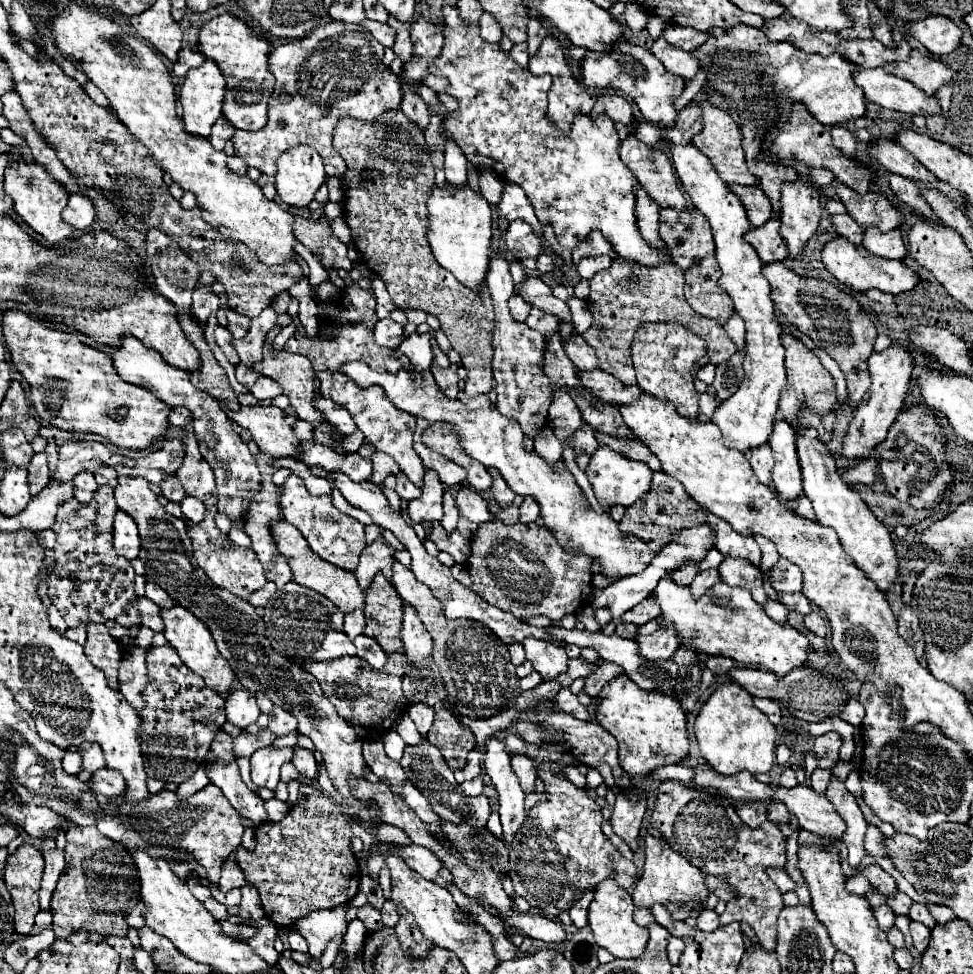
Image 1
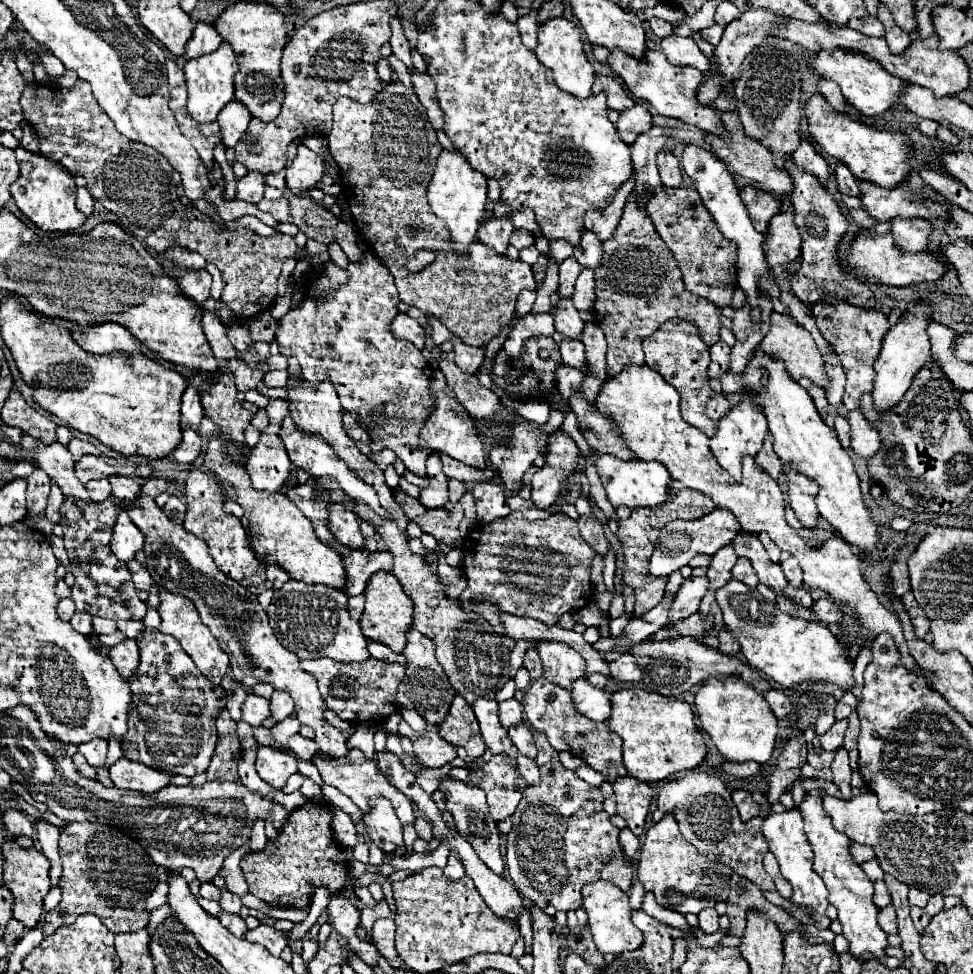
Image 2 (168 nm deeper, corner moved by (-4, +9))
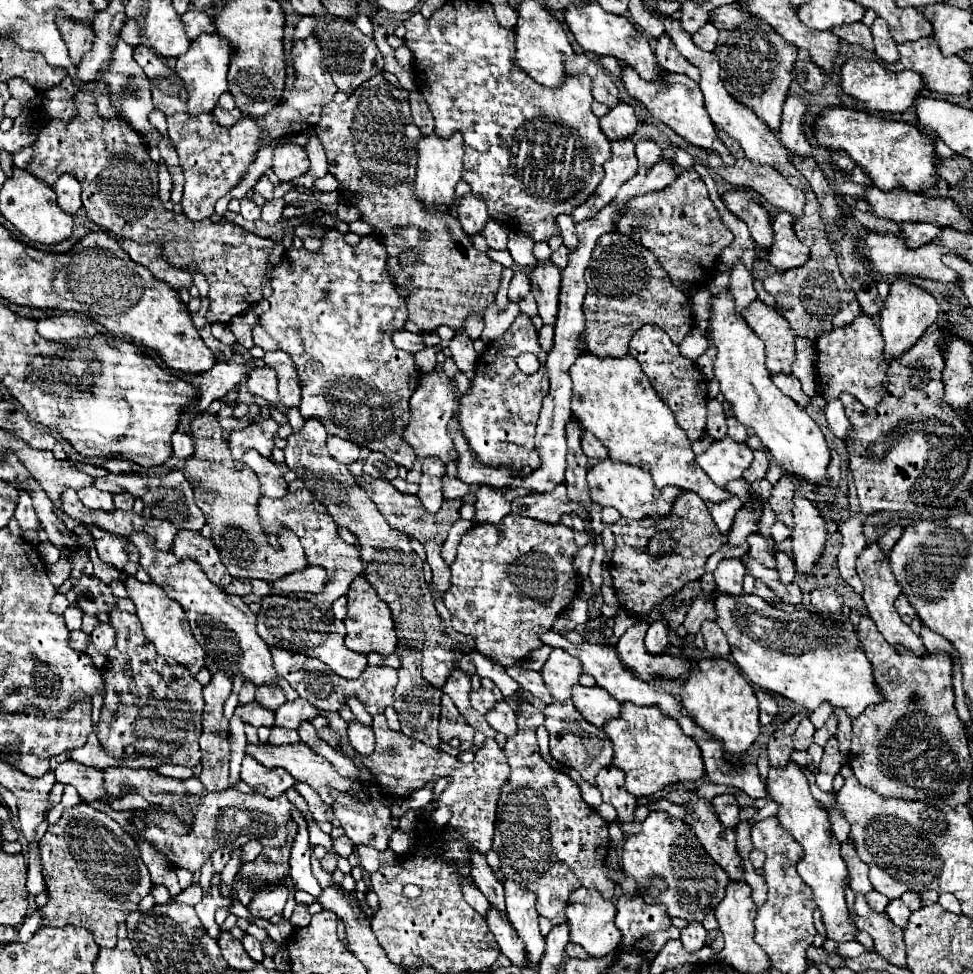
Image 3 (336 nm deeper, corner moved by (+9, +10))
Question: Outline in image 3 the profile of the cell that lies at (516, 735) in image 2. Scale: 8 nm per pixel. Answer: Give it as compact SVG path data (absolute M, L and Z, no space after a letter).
M497 701L493 705L493 709L485 715L485 719L497 733L503 733L509 737L513 737L517 733L517 715L507 701Z

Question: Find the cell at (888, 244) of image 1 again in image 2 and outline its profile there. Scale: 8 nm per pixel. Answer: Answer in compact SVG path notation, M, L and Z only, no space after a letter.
M894 218L890 220L890 234L894 236L894 246L900 252L916 254L924 252L928 244L928 234L930 234L930 224L922 218L912 218L912 220L902 220Z

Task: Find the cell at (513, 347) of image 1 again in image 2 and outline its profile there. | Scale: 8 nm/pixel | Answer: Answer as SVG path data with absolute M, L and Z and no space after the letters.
M488 218L482 222L482 230L478 230L478 240L504 256L506 248L510 246L512 230L514 226L508 218Z

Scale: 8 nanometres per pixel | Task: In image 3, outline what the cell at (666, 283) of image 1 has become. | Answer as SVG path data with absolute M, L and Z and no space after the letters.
M619 233L599 237L597 249L593 249L593 257L589 261L589 269L585 269L585 283L585 333L587 351L593 355L623 357L633 333L647 323L659 325L677 345L693 329L689 297L669 281L657 259L649 255L649 249L629 243Z

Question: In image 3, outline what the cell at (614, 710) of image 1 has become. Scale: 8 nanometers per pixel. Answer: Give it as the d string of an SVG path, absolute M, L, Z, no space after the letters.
M623 703L621 705L621 717L609 721L605 725L605 733L613 741L613 747L615 747L613 763L617 763L617 767L625 771L627 789L635 797L653 795L667 785L679 785L679 783L687 783L687 781L699 783L703 779L705 769L703 769L703 759L701 759L701 751L699 751L697 743L681 731L677 721L665 717L657 707L637 707L633 703Z

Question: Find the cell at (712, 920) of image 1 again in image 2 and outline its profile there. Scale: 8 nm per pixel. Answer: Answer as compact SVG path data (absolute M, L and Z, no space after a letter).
M714 908L702 910L702 912L698 914L698 918L700 918L700 930L702 930L702 932L712 934L712 932L718 930L718 920L720 920L720 916L718 916L718 912L716 912Z

